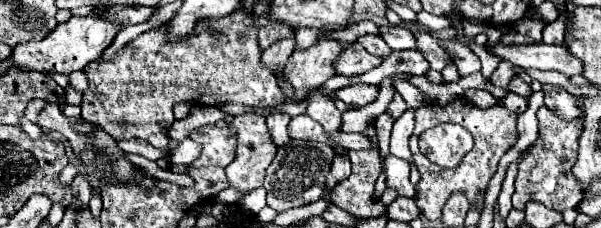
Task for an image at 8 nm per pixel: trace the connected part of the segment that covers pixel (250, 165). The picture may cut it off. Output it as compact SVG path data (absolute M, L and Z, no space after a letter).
M251 113L237 115L231 123L227 123L227 127L235 127L235 131L237 131L237 135L235 135L235 139L237 139L235 159L225 169L227 181L229 181L229 187L235 187L243 195L247 195L249 191L263 185L265 171L271 165L277 147L269 141L269 131L267 131L267 125L265 125L265 117L261 117L261 115L251 115Z

